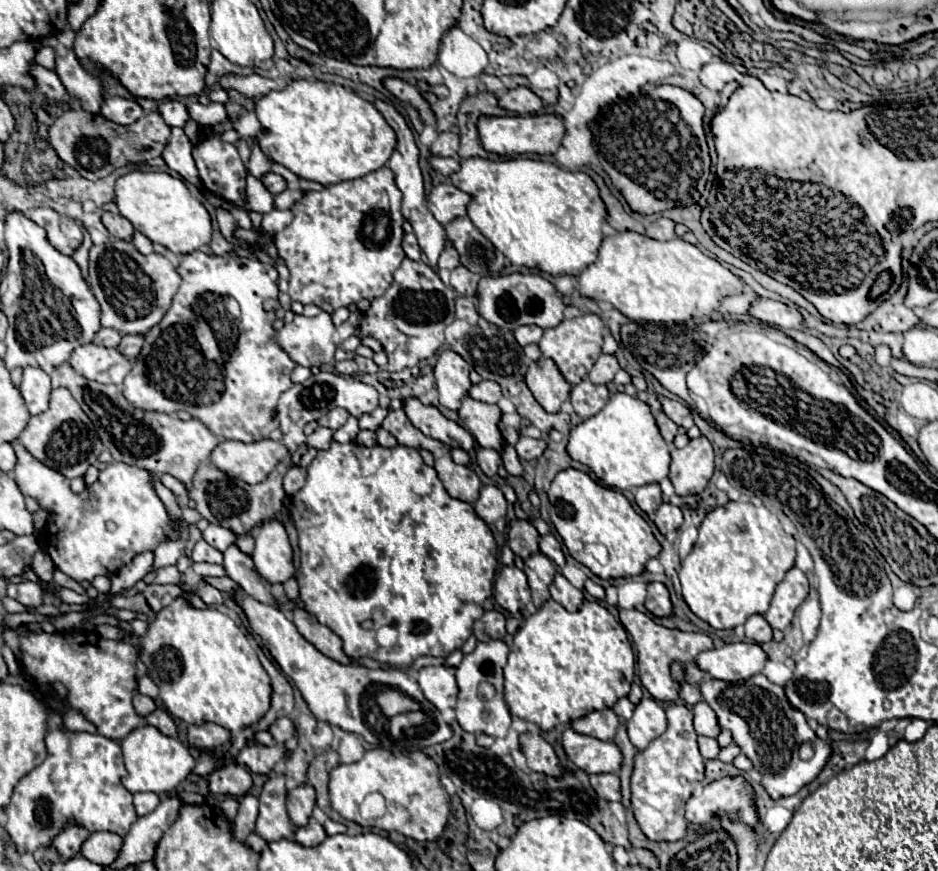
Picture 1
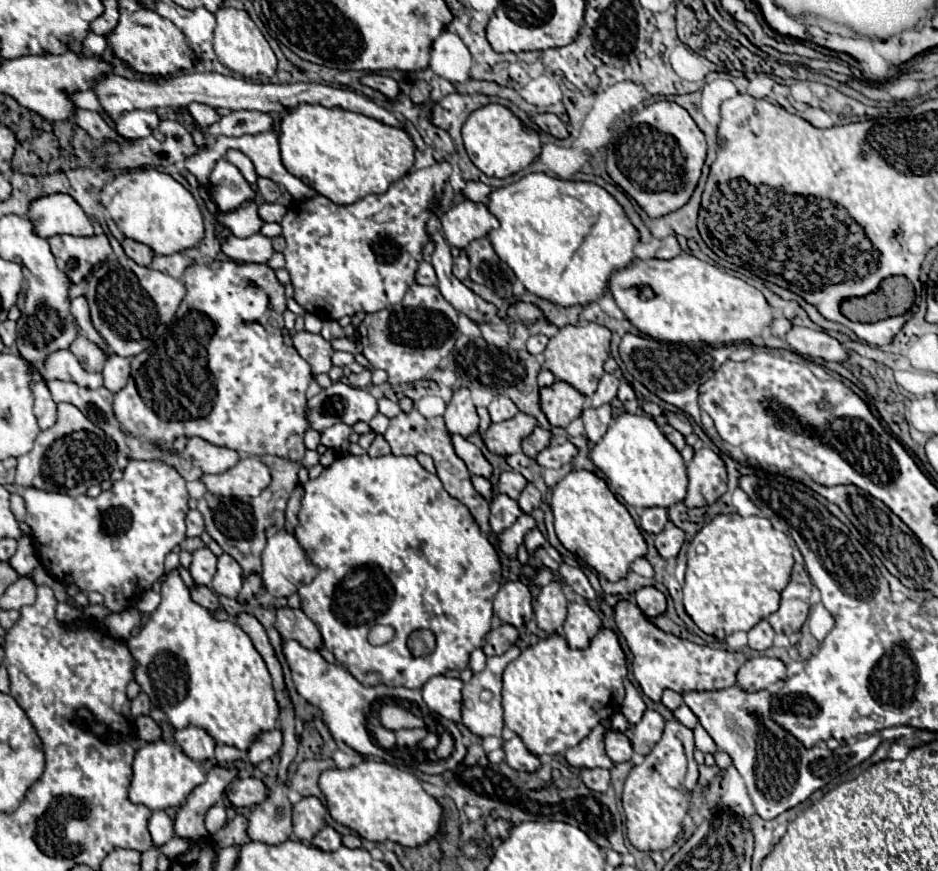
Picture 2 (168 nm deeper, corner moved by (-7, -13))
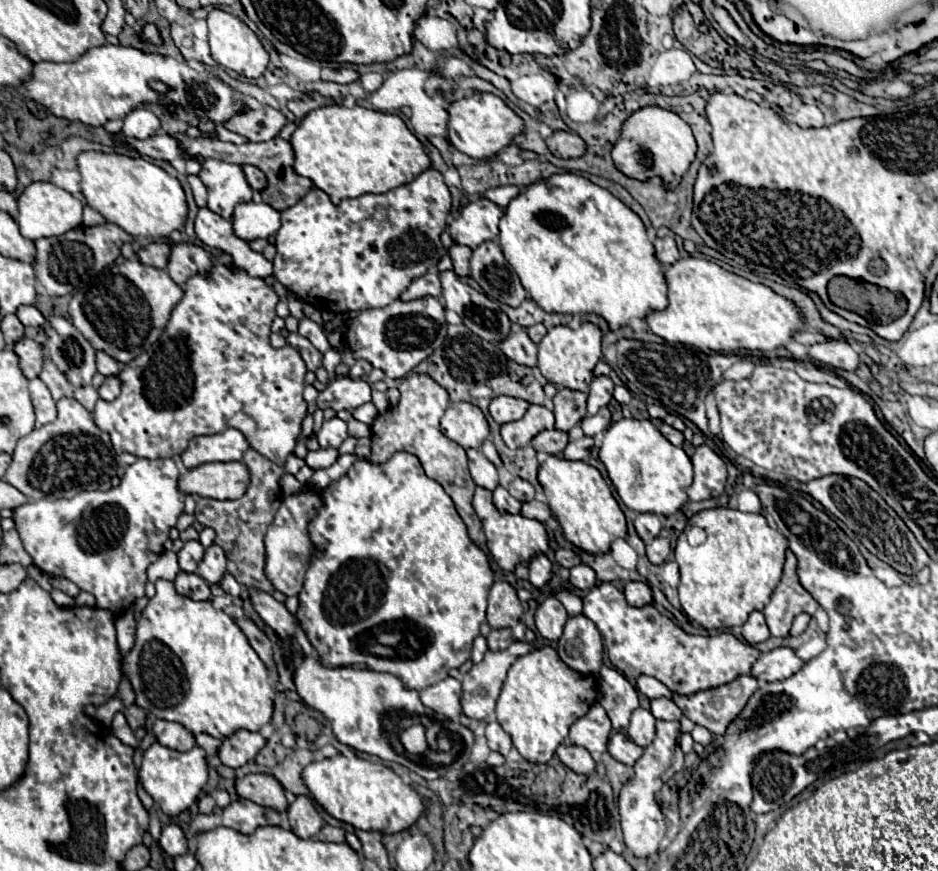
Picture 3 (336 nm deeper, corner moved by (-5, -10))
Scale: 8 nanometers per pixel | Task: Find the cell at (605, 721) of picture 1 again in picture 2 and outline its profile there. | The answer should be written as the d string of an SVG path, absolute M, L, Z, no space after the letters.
M608 731L606 733L606 753L614 763L624 763L632 759L634 749L632 749L630 739L624 733Z

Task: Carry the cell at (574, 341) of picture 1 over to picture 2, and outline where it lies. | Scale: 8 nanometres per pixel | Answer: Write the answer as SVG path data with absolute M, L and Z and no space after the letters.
M598 323L566 325L558 331L558 335L554 335L548 341L544 349L544 355L546 355L544 369L552 371L556 379L570 383L574 389L590 397L596 391L596 385L604 373L602 365L604 365L604 359L608 359L608 351L610 351L610 331L606 327Z

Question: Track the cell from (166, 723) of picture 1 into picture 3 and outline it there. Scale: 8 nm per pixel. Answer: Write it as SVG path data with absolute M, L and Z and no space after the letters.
M136 704L128 706L124 710L124 716L126 716L126 720L128 720L128 724L130 724L132 730L136 730L136 728L140 728L140 726L146 724L146 712L140 706L136 706Z

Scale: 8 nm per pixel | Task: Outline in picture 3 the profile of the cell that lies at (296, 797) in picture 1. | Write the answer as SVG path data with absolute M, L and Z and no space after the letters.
M298 796L286 810L290 830L300 838L312 838L322 828L322 818L308 796Z

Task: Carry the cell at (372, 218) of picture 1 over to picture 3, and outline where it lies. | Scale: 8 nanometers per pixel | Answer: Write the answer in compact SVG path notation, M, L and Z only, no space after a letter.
M434 168L424 170L412 182L402 184L384 194L362 194L348 198L342 204L332 204L328 194L312 188L298 204L282 210L282 226L276 234L278 254L274 258L274 276L286 286L290 294L328 312L350 312L384 308L392 304L416 278L438 264L446 252L440 244L440 232L446 228L452 198L442 180L442 174Z

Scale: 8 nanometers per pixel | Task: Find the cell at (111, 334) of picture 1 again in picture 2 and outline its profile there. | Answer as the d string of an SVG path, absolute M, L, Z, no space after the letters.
M78 335L78 339L74 339L74 343L68 349L80 359L82 367L86 367L88 371L102 371L106 363L104 353L94 343L90 343L84 335Z

